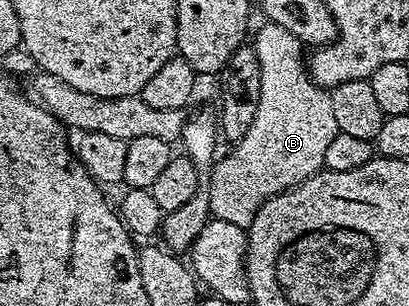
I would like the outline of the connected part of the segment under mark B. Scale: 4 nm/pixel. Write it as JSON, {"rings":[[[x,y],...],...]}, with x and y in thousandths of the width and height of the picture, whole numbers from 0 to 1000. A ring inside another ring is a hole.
{"rings":[[[648,72],[614,147],[633,183],[633,356],[604,444],[575,467],[553,516],[533,513],[506,569],[518,709],[601,745],[650,654],[714,621],[792,546],[800,480],[829,435],[804,294],[756,258],[733,131],[702,92]]]}

